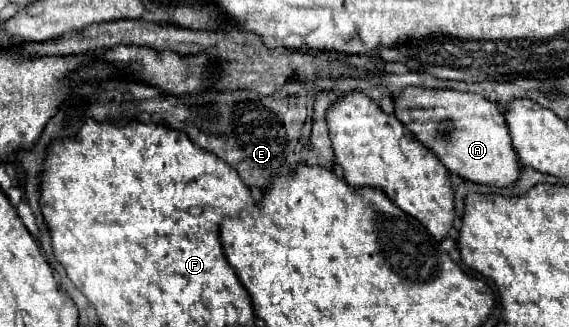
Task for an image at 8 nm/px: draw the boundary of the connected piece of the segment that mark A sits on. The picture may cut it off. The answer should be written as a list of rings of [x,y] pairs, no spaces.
[[[405,88],[395,98],[395,116],[421,140],[453,174],[487,186],[509,188],[519,180],[521,164],[501,108],[481,94],[457,90]]]

